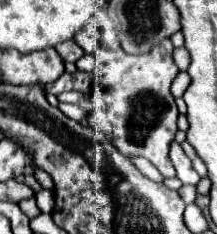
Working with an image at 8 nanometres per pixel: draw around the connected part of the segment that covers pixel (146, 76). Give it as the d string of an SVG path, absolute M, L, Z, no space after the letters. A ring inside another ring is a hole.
M163 41L143 57L123 53L119 45L99 47L95 59L97 87L103 91L105 97L105 119L93 121L93 117L89 115L87 125L101 131L125 157L145 157L161 171L163 177L175 177L175 167L169 159L169 147L177 133L179 113L169 87L179 69L173 61L171 41Z

